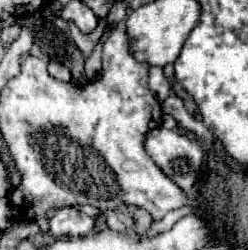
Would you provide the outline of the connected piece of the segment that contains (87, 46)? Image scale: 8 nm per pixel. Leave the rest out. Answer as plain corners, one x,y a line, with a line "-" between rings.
68,22
68,28
70,28
70,34
72,34
72,38
74,38
74,42
76,42
76,46
82,50
82,54
88,58
90,54
92,54
92,50
94,50
94,46
96,46
96,42
98,42
98,38
102,36
102,30
104,30
104,24
100,22
98,24
98,28
92,32
92,34
82,34
80,30
78,30
78,26
74,26
74,22

